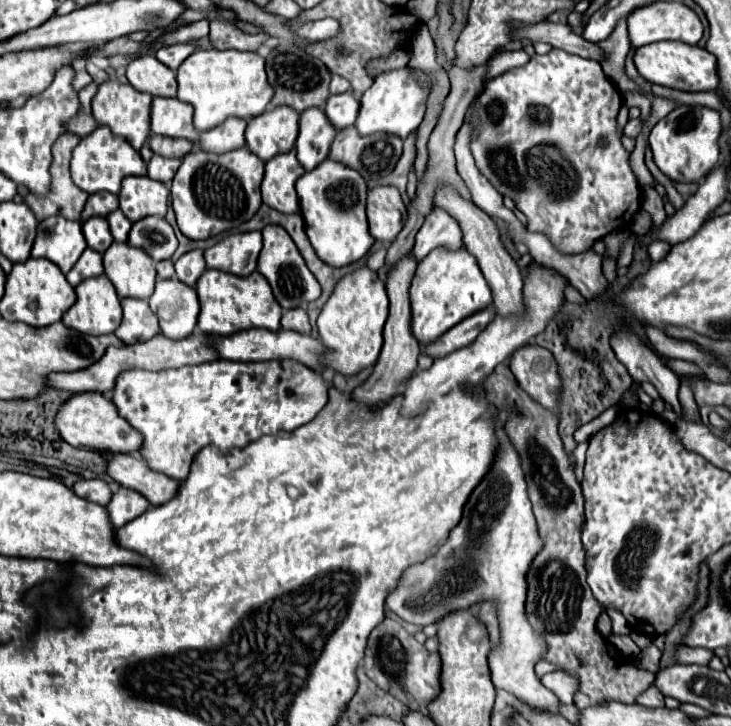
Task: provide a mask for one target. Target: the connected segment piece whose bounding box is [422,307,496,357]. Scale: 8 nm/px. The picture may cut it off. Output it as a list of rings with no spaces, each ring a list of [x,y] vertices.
[[[492,307],[482,309],[482,311],[474,313],[472,317],[466,317],[464,321],[460,321],[454,329],[450,329],[450,333],[446,333],[446,337],[438,339],[434,345],[422,347],[422,351],[430,357],[438,357],[438,355],[446,355],[456,349],[462,349],[464,345],[470,345],[494,317],[496,315],[494,315]]]

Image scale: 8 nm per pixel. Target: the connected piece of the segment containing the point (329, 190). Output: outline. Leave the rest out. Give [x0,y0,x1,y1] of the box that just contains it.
[296,159,374,269]

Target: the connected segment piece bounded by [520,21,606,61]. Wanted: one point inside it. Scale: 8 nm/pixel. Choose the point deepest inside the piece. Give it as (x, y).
(558, 35)

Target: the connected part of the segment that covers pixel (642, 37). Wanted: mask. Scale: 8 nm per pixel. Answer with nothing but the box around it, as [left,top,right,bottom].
[628,1,704,47]

